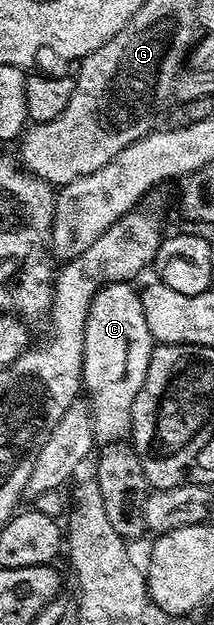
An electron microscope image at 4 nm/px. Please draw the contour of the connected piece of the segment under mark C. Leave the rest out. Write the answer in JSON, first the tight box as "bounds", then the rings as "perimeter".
{"bounds":[81,281,155,445],"perimeter":[[[127,281],[106,283],[97,291],[87,313],[81,378],[84,394],[93,409],[93,437],[101,445],[113,445],[130,438],[131,405],[135,405],[135,396],[143,389],[143,377],[147,377],[147,365],[155,346],[144,317],[140,292],[132,287]]]}

